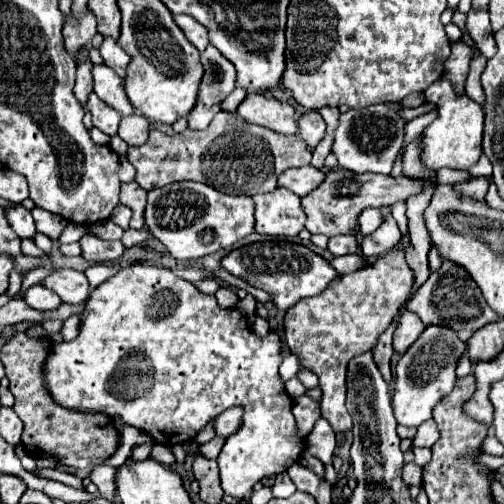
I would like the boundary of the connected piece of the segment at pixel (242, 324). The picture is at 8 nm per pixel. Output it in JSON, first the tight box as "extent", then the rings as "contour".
{"extent":[45,263,305,499],"contour":[[[133,263],[127,265],[125,269],[121,269],[119,273],[115,273],[113,277],[109,277],[105,283],[97,285],[87,303],[85,303],[85,311],[81,313],[81,325],[79,325],[79,335],[71,341],[71,343],[59,343],[53,351],[51,357],[47,359],[45,365],[45,381],[47,381],[47,389],[53,393],[55,401],[63,407],[71,407],[71,409],[79,409],[79,411],[101,411],[107,413],[109,417],[113,415],[121,415],[123,421],[127,425],[139,427],[141,431],[145,431],[147,435],[151,435],[155,439],[155,443],[173,447],[185,441],[191,441],[195,438],[195,434],[199,433],[211,419],[215,419],[219,413],[223,413],[225,409],[231,407],[243,407],[243,423],[239,427],[237,433],[226,438],[225,444],[218,455],[216,461],[219,469],[221,469],[221,489],[237,499],[243,499],[257,481],[261,481],[265,475],[279,475],[285,473],[289,469],[289,465],[297,463],[301,453],[305,451],[305,439],[299,437],[297,433],[297,421],[291,413],[293,409],[293,399],[285,389],[285,381],[279,375],[279,365],[283,361],[281,355],[281,337],[277,335],[277,331],[269,331],[265,337],[259,337],[247,323],[247,317],[243,317],[237,309],[221,309],[215,295],[205,295],[197,289],[197,285],[185,281],[183,277],[177,277],[171,269],[165,267],[153,267],[153,265],[145,265],[145,263]]]}

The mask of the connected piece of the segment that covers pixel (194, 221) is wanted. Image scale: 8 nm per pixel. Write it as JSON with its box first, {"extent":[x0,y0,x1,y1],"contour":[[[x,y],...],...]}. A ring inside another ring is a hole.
{"extent":[145,181,253,261],"contour":[[[195,181],[171,183],[147,191],[145,227],[175,259],[195,261],[215,251],[229,249],[253,233],[253,199],[247,195],[225,195]]]}

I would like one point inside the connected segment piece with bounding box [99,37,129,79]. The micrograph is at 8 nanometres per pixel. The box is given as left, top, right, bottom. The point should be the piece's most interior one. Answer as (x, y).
(113, 55)

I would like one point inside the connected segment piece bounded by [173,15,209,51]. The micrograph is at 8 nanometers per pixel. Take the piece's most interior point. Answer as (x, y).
(193, 31)

